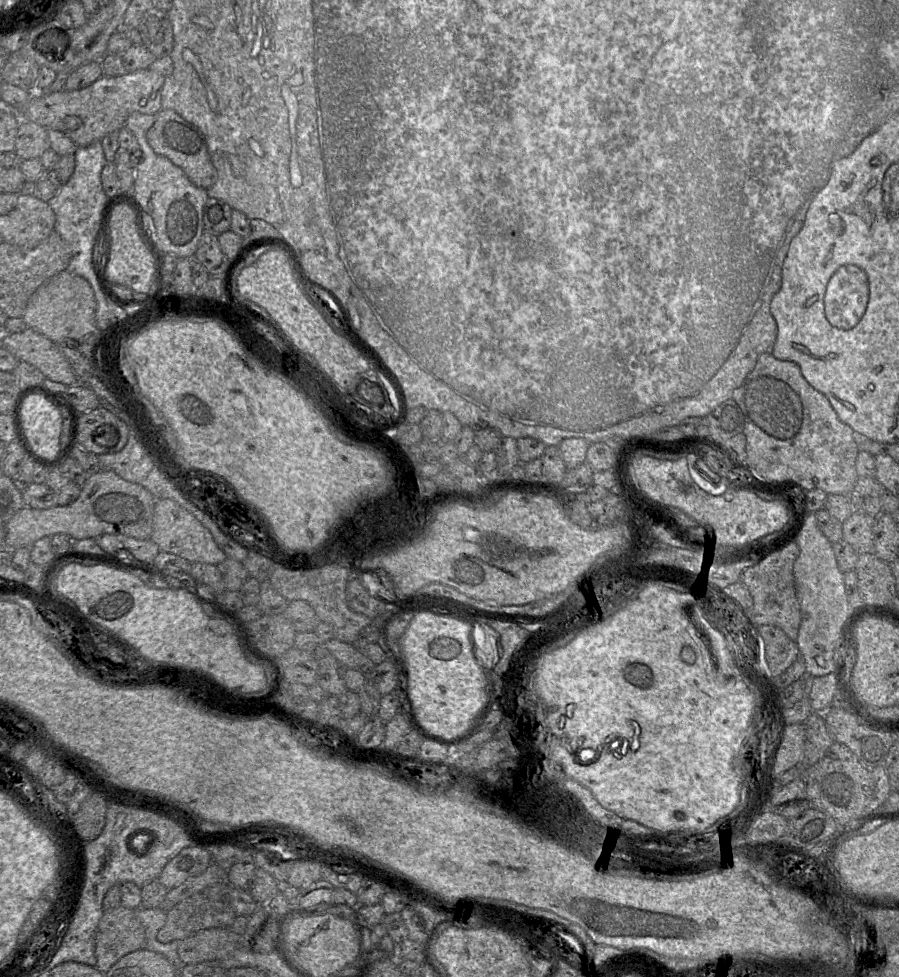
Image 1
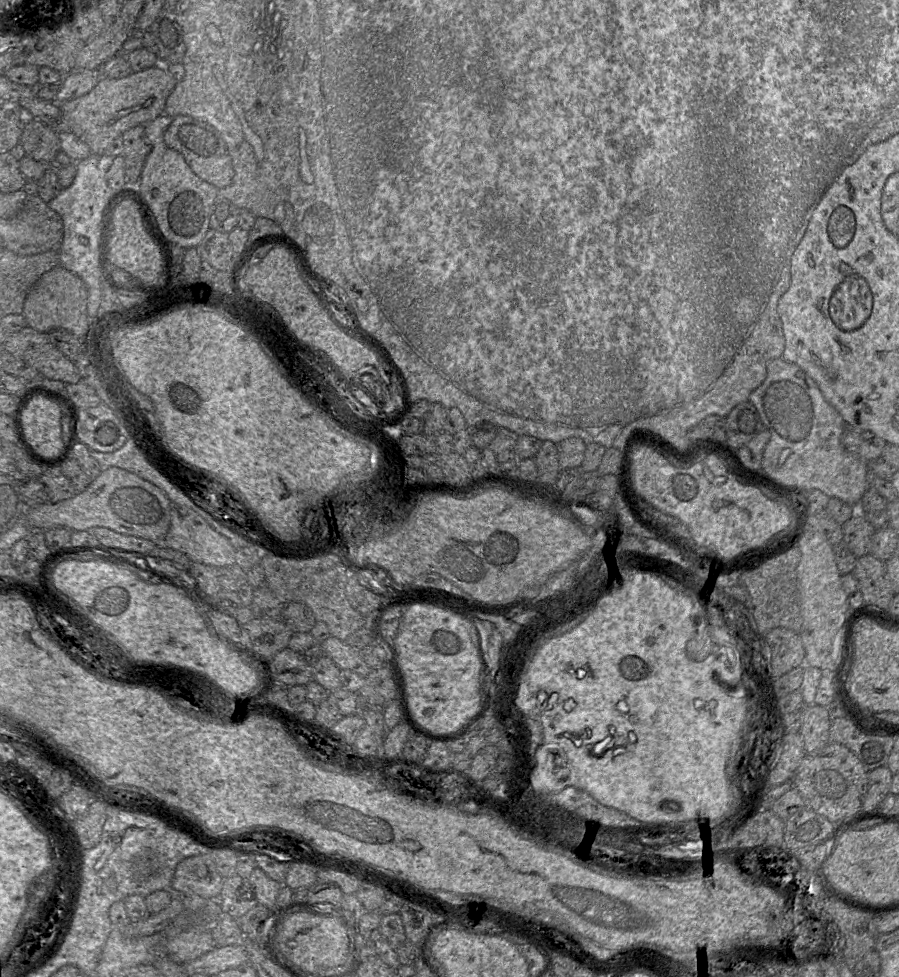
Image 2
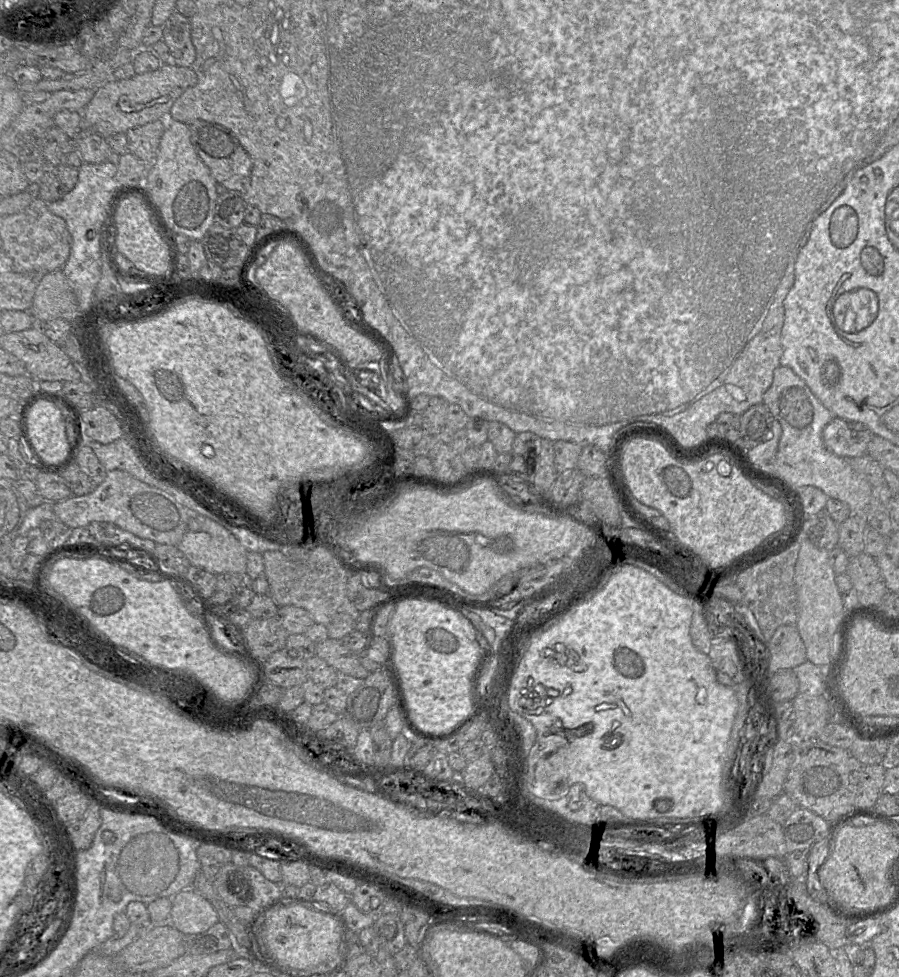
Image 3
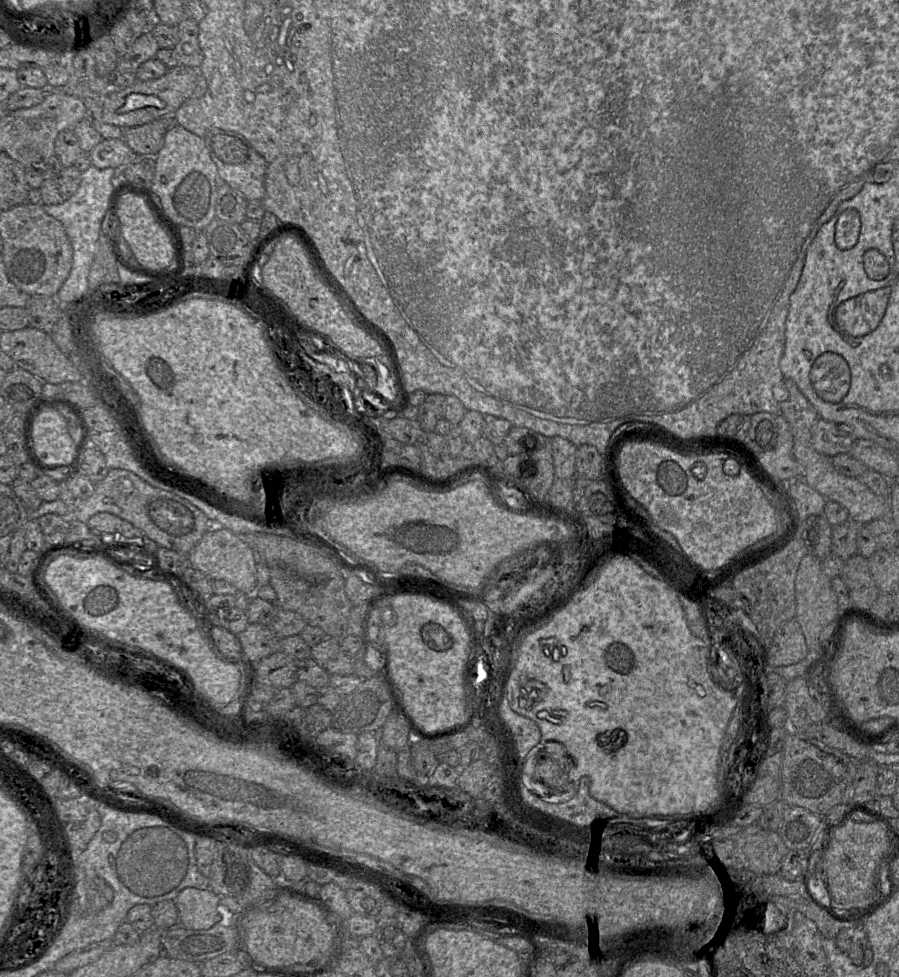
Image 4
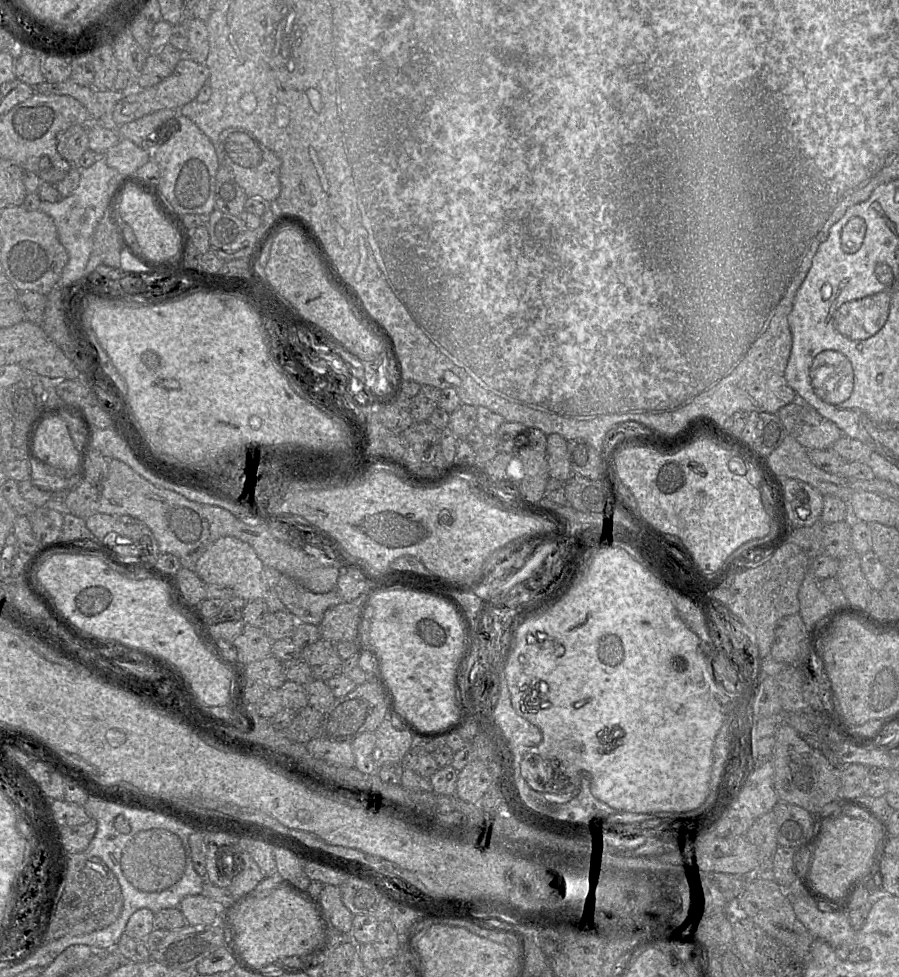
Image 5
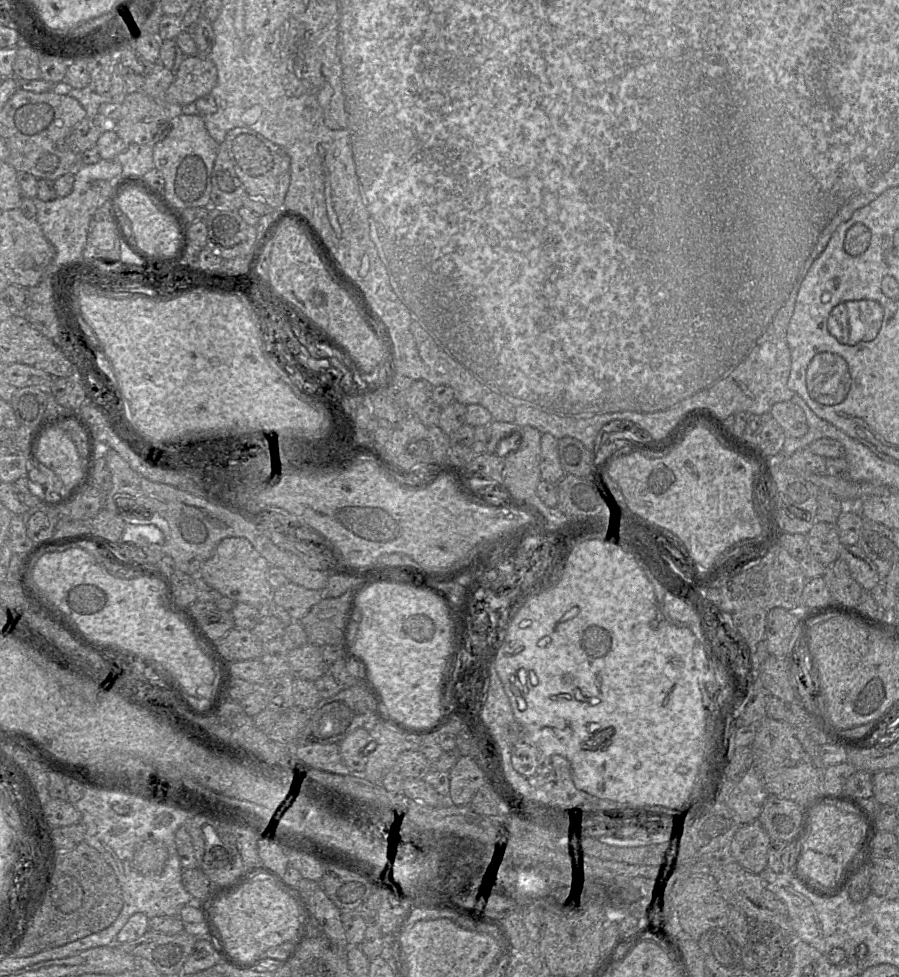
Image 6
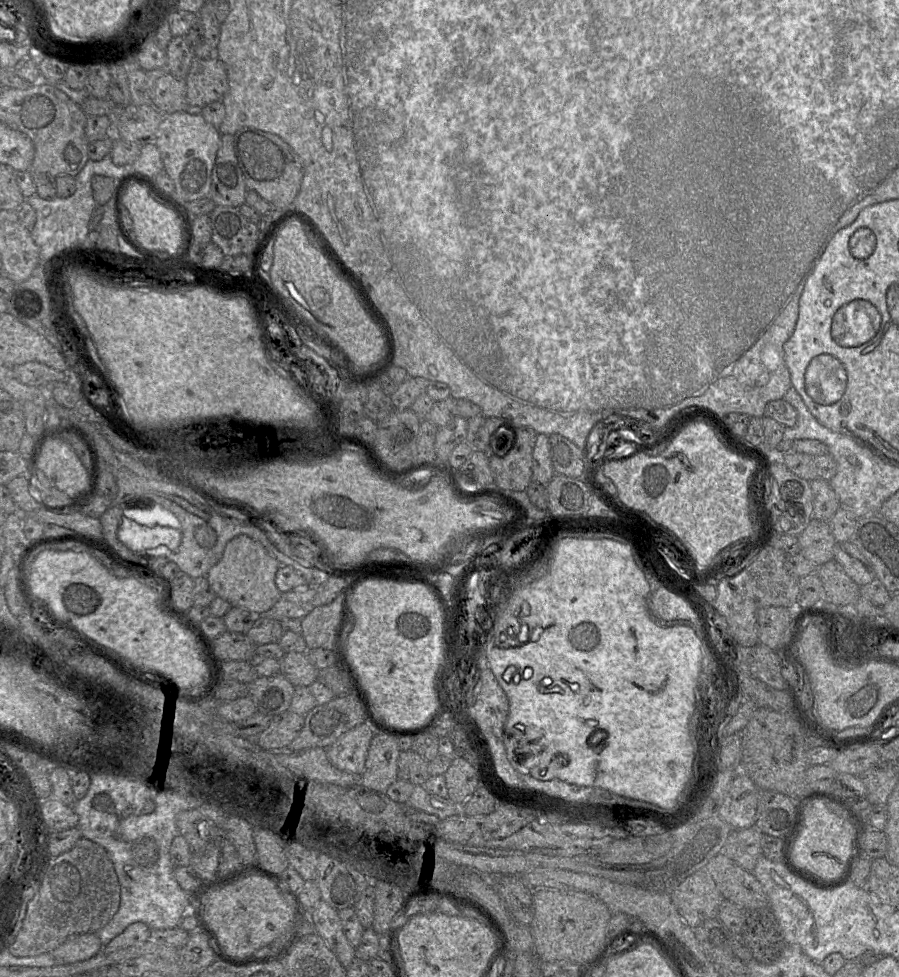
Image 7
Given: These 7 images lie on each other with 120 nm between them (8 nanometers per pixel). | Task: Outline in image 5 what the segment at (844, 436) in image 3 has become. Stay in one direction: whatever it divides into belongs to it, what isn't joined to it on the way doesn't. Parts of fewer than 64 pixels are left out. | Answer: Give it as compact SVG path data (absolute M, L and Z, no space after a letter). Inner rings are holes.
M798 398L778 412L783 427L806 450L829 449L843 436L840 428L832 421L821 416L806 401Z

